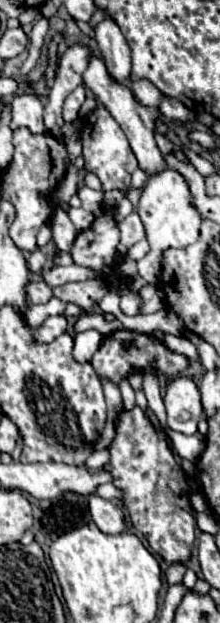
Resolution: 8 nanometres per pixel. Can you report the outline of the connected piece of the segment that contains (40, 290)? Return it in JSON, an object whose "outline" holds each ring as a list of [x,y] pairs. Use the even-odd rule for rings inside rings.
{"outline":[[[30,280],[26,284],[26,294],[28,294],[32,304],[44,304],[44,302],[48,302],[52,298],[50,286],[46,282],[42,282],[42,280]]]}

